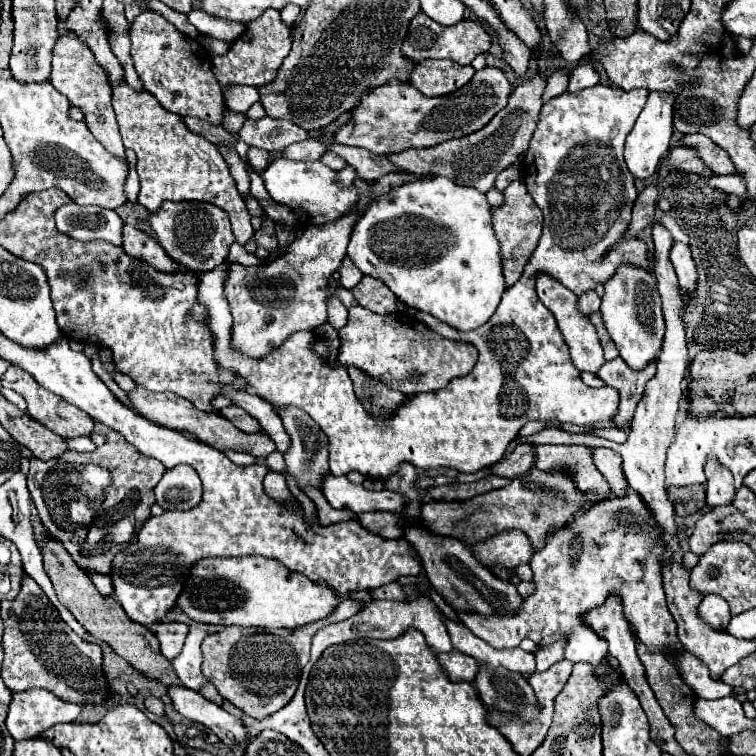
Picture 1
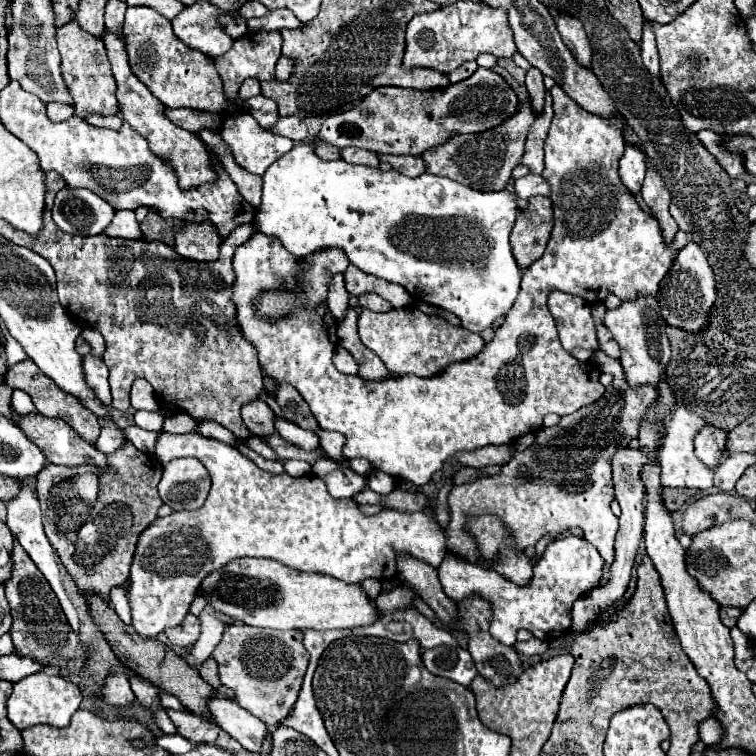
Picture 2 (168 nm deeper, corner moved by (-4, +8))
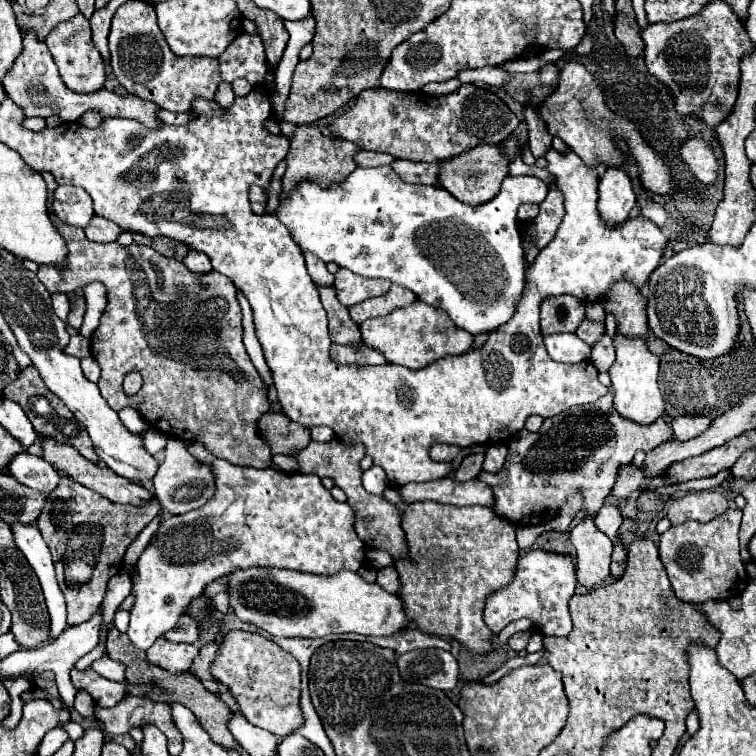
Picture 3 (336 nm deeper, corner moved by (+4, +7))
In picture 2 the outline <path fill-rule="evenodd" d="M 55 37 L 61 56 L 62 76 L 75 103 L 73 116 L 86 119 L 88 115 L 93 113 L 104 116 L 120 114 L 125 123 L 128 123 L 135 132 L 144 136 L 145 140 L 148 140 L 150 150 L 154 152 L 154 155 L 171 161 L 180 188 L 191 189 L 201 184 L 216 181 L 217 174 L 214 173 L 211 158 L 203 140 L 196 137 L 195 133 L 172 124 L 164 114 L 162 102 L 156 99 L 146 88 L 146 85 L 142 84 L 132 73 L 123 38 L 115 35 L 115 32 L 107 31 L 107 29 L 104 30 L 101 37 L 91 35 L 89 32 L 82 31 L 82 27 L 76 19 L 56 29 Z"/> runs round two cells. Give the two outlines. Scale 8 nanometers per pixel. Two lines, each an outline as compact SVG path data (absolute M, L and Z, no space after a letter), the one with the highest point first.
M76 19L56 29L55 37L61 56L62 76L75 103L73 116L86 119L93 113L104 116L120 114L117 84L101 37L82 31Z
M104 30L101 36L104 41L108 61L110 61L112 74L117 84L117 99L120 107L120 116L132 127L135 132L148 140L151 152L171 161L180 188L191 189L201 184L215 182L217 174L214 173L211 158L206 145L195 133L176 126L166 118L162 102L154 97L152 93L142 84L130 69L128 53L126 53L125 42L115 32Z

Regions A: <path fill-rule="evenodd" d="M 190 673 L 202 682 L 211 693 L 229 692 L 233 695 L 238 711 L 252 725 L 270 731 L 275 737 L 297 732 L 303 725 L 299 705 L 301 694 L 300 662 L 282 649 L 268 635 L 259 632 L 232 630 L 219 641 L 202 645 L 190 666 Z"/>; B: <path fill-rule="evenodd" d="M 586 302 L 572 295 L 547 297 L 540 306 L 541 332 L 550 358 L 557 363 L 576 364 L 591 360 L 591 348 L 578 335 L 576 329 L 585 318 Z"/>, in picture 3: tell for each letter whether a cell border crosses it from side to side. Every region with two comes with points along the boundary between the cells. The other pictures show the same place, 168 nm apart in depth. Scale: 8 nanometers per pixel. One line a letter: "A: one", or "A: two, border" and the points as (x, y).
A: two, border (218, 641), (218, 650), (209, 671), (229, 691)
B: two, border (575, 334), (557, 332), (544, 338)

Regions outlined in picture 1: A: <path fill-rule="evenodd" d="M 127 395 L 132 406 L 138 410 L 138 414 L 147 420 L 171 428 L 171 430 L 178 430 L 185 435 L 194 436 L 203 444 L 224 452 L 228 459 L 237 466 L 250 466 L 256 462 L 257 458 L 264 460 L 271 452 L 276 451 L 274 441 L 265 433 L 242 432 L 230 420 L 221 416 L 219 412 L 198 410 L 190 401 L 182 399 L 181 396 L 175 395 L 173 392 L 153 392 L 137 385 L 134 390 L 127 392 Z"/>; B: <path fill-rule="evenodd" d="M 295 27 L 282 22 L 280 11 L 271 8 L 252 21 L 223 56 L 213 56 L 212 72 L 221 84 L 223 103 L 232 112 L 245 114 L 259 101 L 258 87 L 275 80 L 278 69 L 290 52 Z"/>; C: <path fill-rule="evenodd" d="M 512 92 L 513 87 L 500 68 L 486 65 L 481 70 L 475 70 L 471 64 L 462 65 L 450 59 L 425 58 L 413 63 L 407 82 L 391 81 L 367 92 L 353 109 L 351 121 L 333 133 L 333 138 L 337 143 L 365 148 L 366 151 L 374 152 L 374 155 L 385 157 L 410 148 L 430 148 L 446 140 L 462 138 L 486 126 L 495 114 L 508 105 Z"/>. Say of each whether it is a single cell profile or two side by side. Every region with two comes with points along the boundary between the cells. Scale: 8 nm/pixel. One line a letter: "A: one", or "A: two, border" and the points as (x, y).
A: two, border (223, 451), (226, 449), (243, 451), (256, 458)
B: two, border (221, 85), (239, 83), (257, 87)
C: two, border (477, 70), (466, 83), (454, 91), (437, 96), (428, 97), (416, 87), (406, 82)

